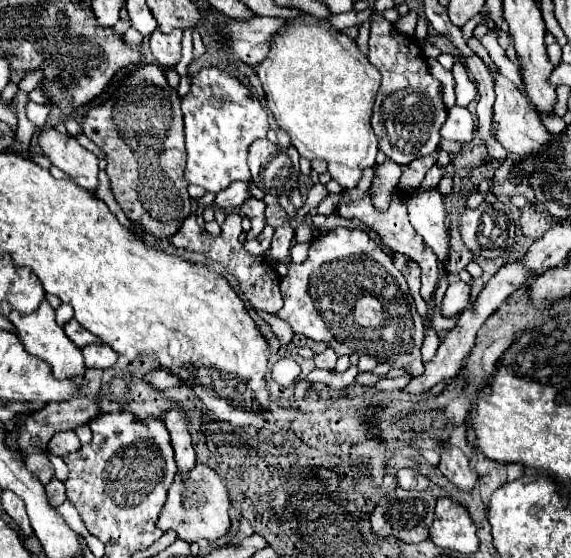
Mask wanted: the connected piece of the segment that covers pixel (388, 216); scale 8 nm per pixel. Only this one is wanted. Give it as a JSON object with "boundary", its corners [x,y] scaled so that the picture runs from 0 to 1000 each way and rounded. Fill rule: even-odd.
{"boundary":[[[643,341],[629,358],[608,358],[608,362],[597,362],[590,369],[590,384],[601,387],[601,391],[611,391],[611,394],[629,394],[650,419],[660,423],[660,430],[685,452],[699,452],[720,466],[727,466],[737,480],[737,530],[751,541],[758,523],[762,523],[762,513],[765,513],[765,502],[769,502],[769,477],[765,477],[765,459],[762,452],[741,434],[741,427],[734,427],[734,419],[727,419],[727,409],[720,405],[716,391],[713,391],[713,369],[709,369],[709,348],[699,348],[699,341],[692,341],[685,348],[685,366],[678,376],[660,376],[650,362],[650,341]]]}

